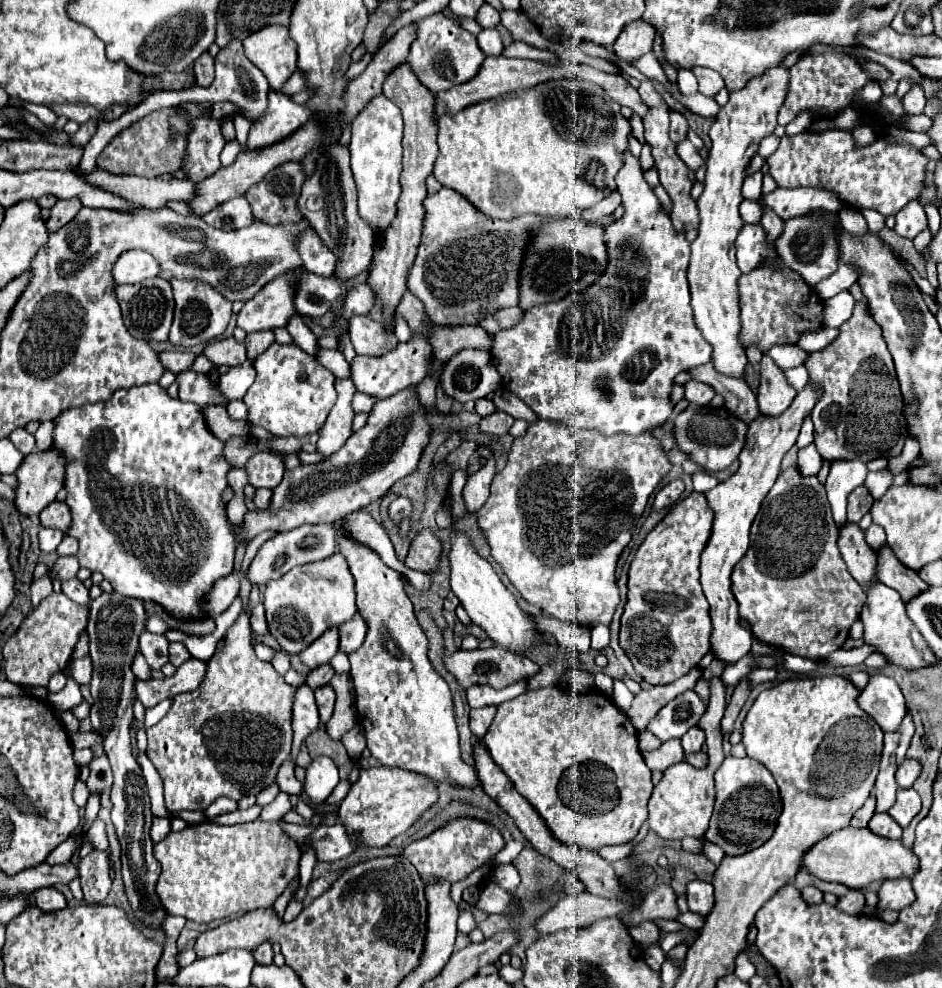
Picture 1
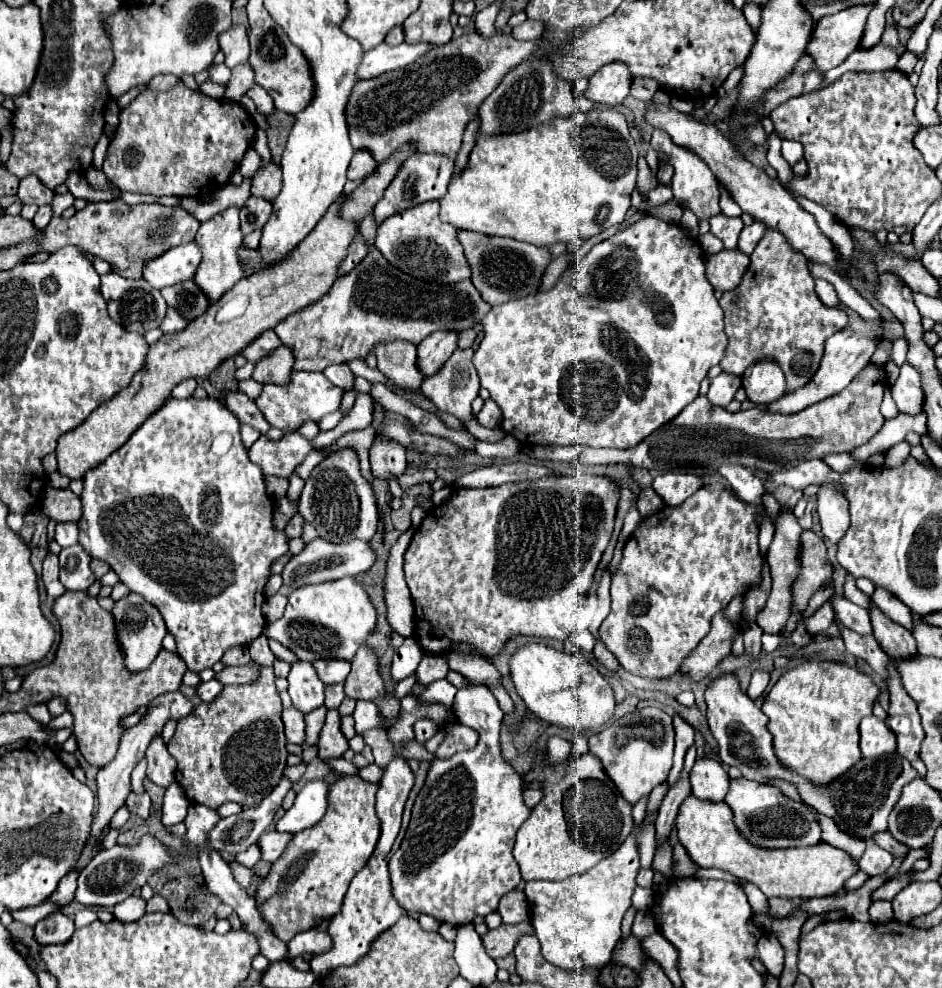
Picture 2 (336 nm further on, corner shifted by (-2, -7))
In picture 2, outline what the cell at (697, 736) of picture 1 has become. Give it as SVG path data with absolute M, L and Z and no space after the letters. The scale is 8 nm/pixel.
M658 808L650 812L644 822L636 824L632 836L620 844L612 856L600 860L594 868L584 874L570 876L560 882L528 882L526 898L532 910L532 922L536 928L536 938L542 946L542 956L566 970L582 966L606 966L612 960L612 950L620 940L620 924L630 908L630 898L636 888L636 876L640 872L640 850L638 836L648 824L658 818Z

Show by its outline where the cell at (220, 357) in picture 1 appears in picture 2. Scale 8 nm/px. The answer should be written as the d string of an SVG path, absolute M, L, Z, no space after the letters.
M282 344L274 352L270 352L268 356L256 362L252 378L260 384L266 384L266 382L286 384L290 380L292 366L294 366L294 352L292 348Z

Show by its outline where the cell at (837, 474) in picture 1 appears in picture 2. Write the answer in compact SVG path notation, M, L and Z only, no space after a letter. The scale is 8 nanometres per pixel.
M832 594L830 602L832 602L832 608L834 608L836 618L848 630L858 632L858 634L872 634L872 624L870 624L870 616L868 616L868 610L866 608L860 608L860 606L852 604L842 594Z

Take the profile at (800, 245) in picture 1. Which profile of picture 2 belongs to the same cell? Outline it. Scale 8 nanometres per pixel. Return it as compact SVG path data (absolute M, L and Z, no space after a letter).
M816 278L816 294L820 296L820 300L824 300L824 304L838 306L840 303L836 290L834 290L834 286L832 286L828 280Z

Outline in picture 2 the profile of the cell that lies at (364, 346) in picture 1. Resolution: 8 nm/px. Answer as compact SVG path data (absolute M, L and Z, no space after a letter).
M406 340L378 342L372 348L378 358L378 370L400 388L418 390L422 376L416 368L416 346Z

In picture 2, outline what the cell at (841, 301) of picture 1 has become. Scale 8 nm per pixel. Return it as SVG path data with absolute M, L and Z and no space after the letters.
M910 362L902 364L900 376L892 384L892 396L898 410L904 414L920 414L924 410L922 374Z

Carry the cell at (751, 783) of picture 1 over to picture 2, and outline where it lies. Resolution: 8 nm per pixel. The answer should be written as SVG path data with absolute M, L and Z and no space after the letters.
M734 778L730 780L730 790L724 800L734 812L734 826L742 838L758 848L796 848L820 842L820 828L814 814L770 784Z

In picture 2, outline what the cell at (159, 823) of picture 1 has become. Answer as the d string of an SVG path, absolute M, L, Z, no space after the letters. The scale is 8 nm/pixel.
M174 782L166 788L164 792L164 802L162 802L162 824L164 826L172 826L178 824L186 818L186 808L188 808L188 800L184 796L184 790Z

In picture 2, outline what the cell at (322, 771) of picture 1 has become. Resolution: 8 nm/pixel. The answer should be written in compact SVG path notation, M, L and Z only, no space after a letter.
M326 780L306 782L306 786L296 794L294 806L278 820L276 830L296 834L320 822L328 810L328 790L330 784Z

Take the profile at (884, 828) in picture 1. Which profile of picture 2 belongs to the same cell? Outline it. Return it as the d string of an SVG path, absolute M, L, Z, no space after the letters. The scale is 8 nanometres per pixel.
M874 842L868 844L866 852L860 858L860 870L866 872L868 876L878 876L884 874L890 866L892 866L892 854L880 846L876 846Z

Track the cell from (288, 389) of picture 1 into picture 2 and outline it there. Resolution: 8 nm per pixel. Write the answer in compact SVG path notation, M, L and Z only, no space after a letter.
M300 370L300 372L292 372L292 380L284 386L264 384L260 396L256 398L256 406L264 414L264 418L268 420L270 426L282 430L284 434L292 434L292 432L298 432L304 422L308 422L308 420L320 422L320 418L324 418L326 414L336 412L340 408L342 394L344 394L342 388L338 388L330 380L326 380L324 374Z

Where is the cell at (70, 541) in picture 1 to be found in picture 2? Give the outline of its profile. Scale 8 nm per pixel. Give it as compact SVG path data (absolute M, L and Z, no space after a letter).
M74 544L60 552L60 582L66 590L86 590L96 578L90 570L90 556L80 548L80 544Z

